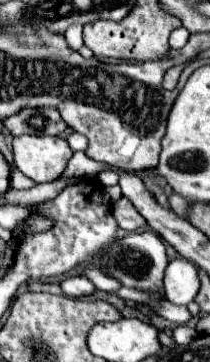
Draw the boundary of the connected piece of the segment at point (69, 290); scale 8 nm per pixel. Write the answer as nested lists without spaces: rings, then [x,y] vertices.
[[[69,277],[61,281],[61,289],[67,297],[91,297],[95,295],[95,285],[85,277]]]

